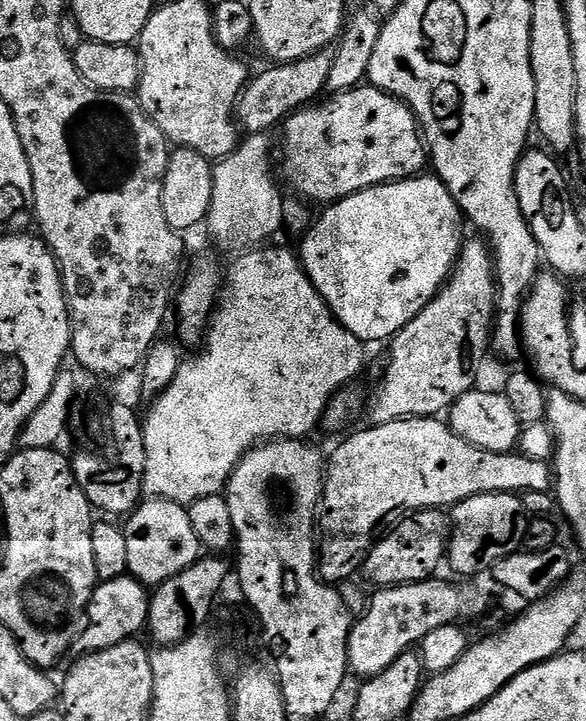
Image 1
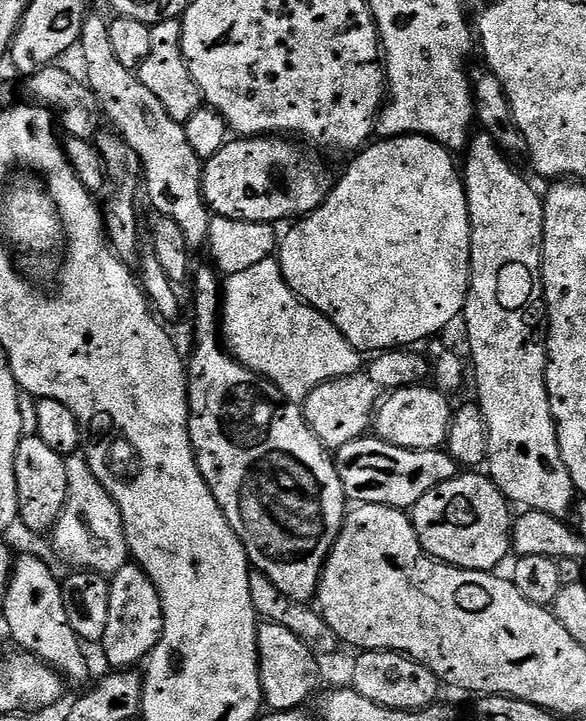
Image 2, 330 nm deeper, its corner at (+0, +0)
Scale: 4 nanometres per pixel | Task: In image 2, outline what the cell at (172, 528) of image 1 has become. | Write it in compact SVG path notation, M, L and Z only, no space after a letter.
M135 562L122 566L110 577L110 615L106 621L106 634L102 641L108 668L132 670L136 663L147 661L160 641L164 629L164 611L158 590L143 568Z

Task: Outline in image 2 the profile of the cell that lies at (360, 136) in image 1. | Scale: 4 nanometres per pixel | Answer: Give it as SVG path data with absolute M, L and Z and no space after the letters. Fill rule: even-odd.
M280 134L229 139L204 164L204 201L215 215L225 216L227 220L275 225L276 220L291 221L293 218L307 216L328 197L334 176L320 168L320 156L315 152L315 147L308 146L304 152L303 146L299 139L285 138ZM304 168L308 172L317 171L316 176L308 176L304 180Z

